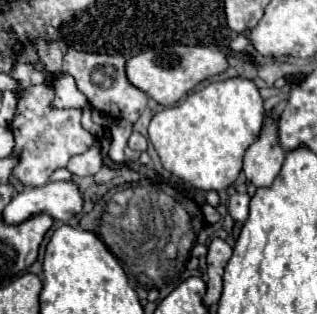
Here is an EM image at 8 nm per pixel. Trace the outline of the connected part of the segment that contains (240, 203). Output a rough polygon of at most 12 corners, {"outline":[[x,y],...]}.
{"outline":[[234,193],[228,201],[228,213],[234,221],[248,217],[246,193]]}

